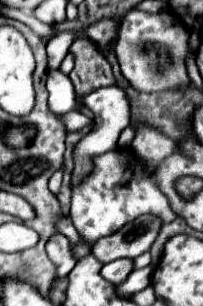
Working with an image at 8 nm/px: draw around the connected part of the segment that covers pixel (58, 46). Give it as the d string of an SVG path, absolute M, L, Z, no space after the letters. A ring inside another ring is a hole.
M59 33L59 35L55 35L47 43L47 63L49 63L49 71L55 71L55 69L61 67L63 59L69 53L71 41L73 41L73 33Z

